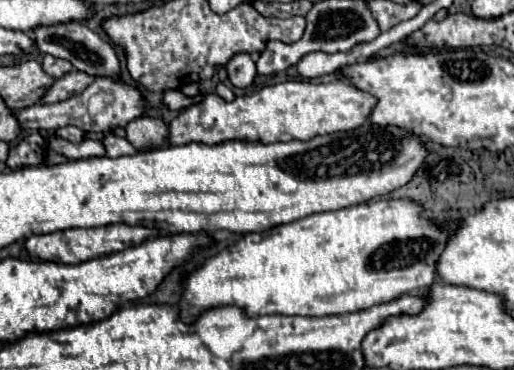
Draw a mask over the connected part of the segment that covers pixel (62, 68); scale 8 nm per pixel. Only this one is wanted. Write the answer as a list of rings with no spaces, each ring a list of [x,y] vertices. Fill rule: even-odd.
[[[44,55],[42,59],[42,69],[54,77],[54,79],[60,79],[62,75],[70,73],[72,71],[72,65],[66,63],[66,59],[58,59],[58,57],[52,57],[52,55]]]

